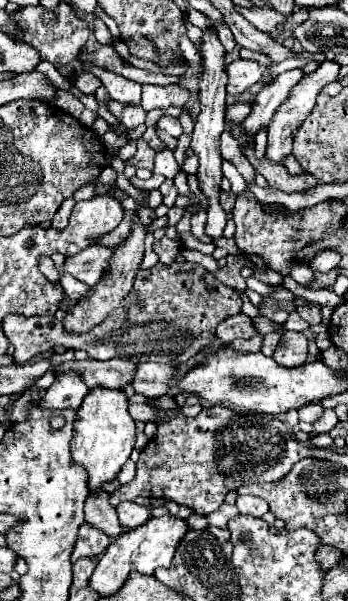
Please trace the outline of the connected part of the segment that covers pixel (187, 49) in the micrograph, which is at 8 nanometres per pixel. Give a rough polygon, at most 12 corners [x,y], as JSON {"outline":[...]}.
{"outline":[[187,36],[179,46],[189,65],[201,63],[198,50]]}

